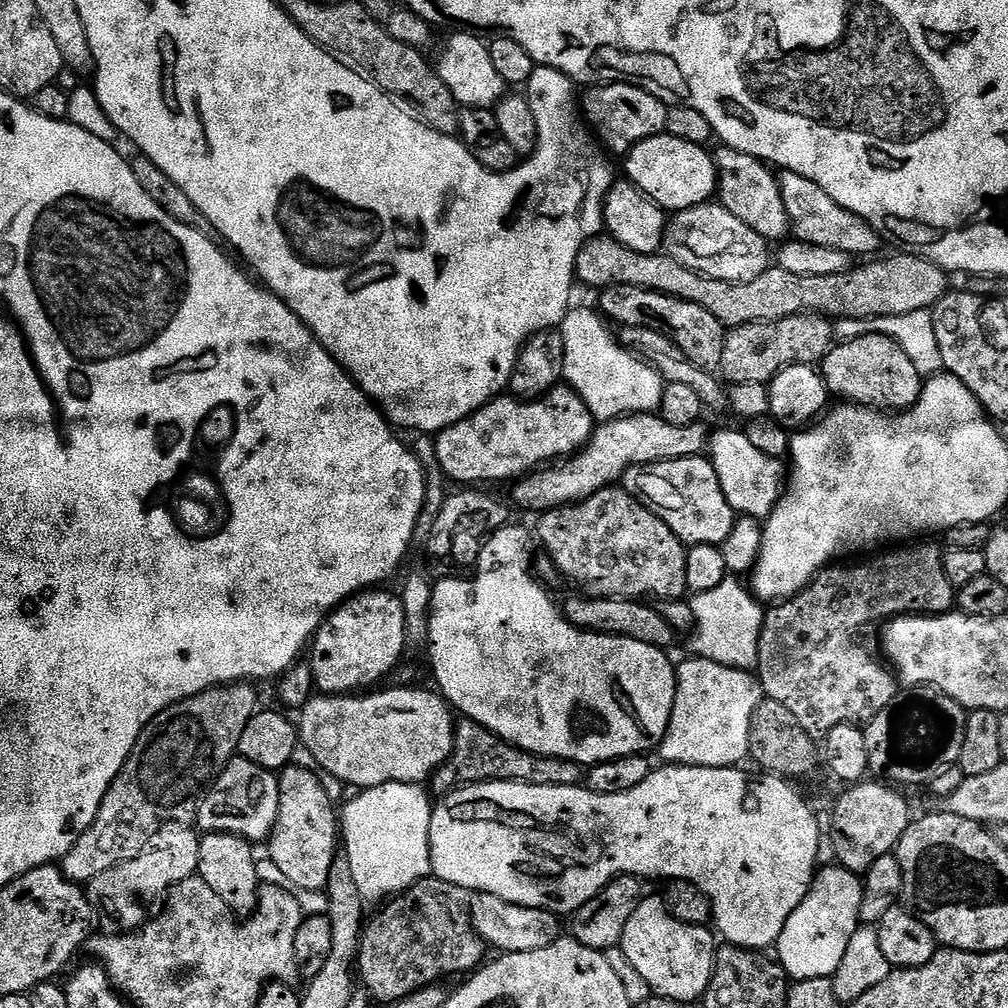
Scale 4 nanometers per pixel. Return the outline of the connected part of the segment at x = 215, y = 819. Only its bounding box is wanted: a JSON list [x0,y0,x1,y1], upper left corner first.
[194,755,280,842]

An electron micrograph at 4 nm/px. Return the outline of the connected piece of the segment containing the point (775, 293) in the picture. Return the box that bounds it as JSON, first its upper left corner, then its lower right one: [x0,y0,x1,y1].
[576,234,950,330]

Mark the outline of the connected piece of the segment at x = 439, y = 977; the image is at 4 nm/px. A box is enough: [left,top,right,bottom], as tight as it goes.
[358,878,486,1002]

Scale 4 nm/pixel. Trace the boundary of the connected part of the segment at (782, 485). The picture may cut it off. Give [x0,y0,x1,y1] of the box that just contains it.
[710,427,786,518]

